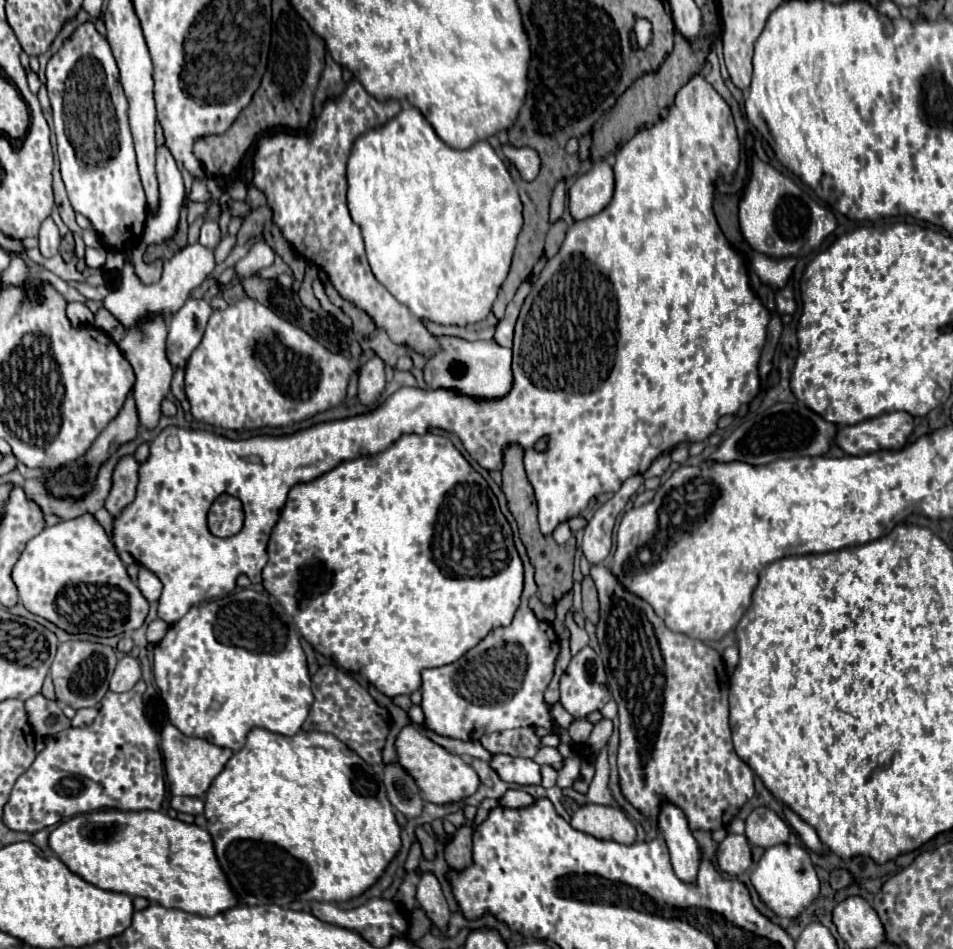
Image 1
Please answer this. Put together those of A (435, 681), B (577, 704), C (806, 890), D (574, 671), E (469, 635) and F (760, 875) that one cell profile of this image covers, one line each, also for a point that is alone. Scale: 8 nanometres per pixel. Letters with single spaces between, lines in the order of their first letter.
A
B D
C F
E

